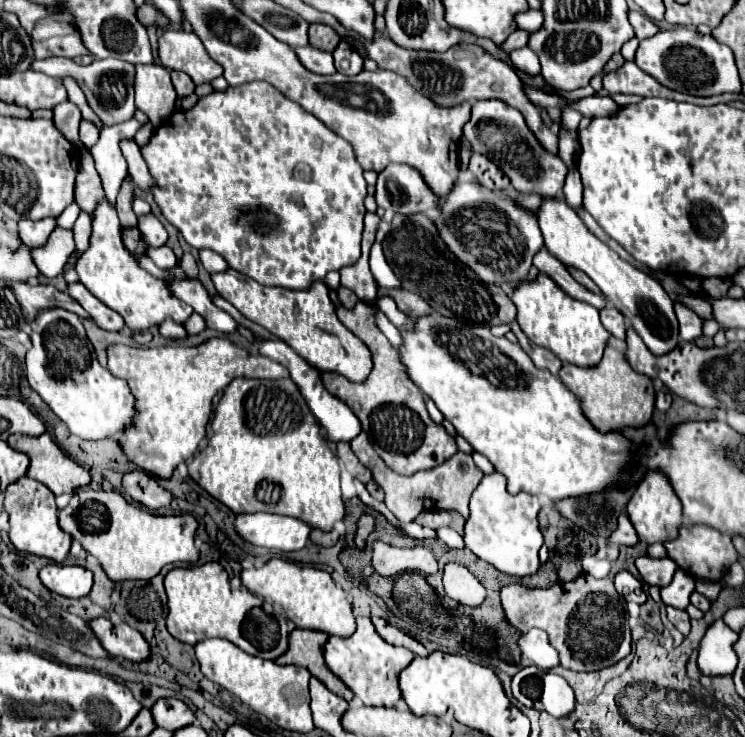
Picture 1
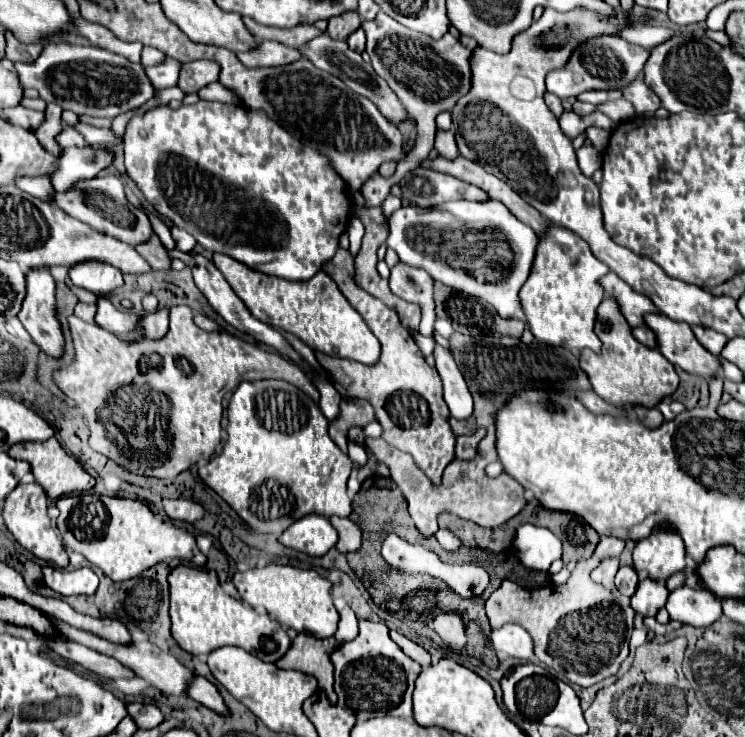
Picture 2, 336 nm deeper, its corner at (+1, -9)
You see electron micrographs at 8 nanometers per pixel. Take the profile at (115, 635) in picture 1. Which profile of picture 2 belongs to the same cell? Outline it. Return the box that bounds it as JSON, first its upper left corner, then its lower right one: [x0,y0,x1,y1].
[185,676,227,714]

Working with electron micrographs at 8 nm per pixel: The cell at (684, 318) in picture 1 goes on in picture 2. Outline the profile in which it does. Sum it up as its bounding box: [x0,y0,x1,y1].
[693,326,727,356]

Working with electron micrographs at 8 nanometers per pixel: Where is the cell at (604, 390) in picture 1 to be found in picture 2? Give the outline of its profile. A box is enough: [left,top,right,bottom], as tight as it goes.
[581,300,679,408]

